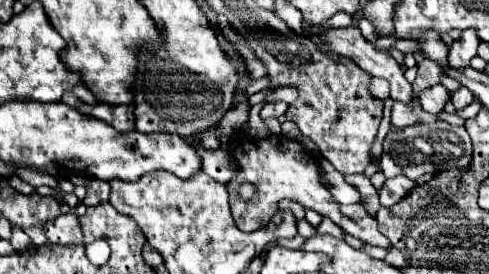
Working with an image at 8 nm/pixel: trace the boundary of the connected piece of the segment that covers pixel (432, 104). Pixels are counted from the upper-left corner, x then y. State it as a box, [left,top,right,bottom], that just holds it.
[418,85,450,115]

